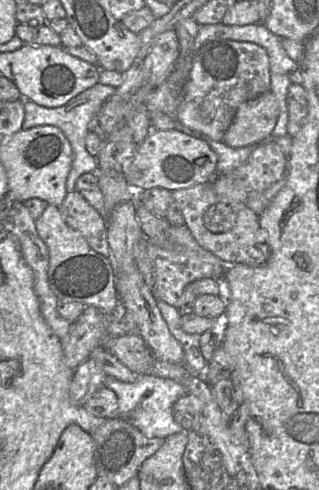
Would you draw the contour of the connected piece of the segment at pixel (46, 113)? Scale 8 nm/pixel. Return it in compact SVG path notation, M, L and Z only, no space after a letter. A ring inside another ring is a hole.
M97 83L93 87L71 99L67 104L57 108L46 108L33 101L24 99L25 116L21 130L32 127L50 125L59 128L70 143L72 149L72 167L66 181L66 191L76 190L77 179L86 173L96 173L97 158L90 155L86 149L85 138L89 123L96 117L103 104L116 93L116 88Z

